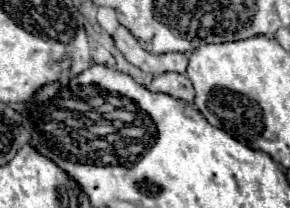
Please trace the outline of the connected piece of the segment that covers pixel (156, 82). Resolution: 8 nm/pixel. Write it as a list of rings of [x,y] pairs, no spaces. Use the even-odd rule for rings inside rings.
[[[164,72],[160,76],[154,76],[154,80],[150,82],[150,90],[166,92],[166,94],[186,100],[186,102],[194,100],[192,82],[188,80],[186,74],[178,74],[178,72]]]

